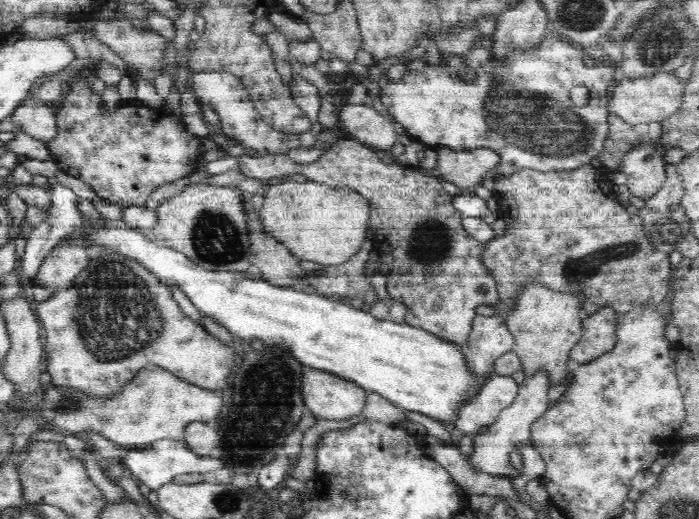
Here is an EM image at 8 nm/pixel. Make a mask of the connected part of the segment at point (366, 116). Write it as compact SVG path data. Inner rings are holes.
M346 104L340 110L344 133L370 147L388 150L398 138L393 123L388 122L373 107L363 104Z

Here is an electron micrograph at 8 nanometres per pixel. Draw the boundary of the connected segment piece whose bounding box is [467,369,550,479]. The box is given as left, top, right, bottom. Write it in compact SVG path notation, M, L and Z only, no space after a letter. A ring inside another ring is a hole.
M541 369L540 372L526 377L521 382L512 404L502 410L487 429L483 429L472 436L473 450L467 459L475 470L490 476L508 477L509 479L520 476L521 472L512 467L510 463L510 454L518 450L518 446L530 443L530 434L532 434L530 426L548 411L549 387L550 380L547 375L547 369Z

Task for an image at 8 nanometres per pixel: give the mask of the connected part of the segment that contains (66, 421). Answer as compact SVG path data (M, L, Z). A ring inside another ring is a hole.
M148 364L148 368L138 372L124 390L120 388L114 396L104 398L106 402L102 398L86 398L86 392L80 392L79 388L52 386L40 404L42 419L46 418L46 425L52 423L72 434L94 430L120 446L141 448L160 439L182 441L188 424L217 422L224 404L216 391L190 384L155 364Z

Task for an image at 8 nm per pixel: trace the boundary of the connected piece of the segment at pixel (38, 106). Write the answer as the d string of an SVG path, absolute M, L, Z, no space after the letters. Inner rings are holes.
M35 96L23 100L10 119L16 130L33 136L40 142L47 143L57 134L56 113L50 109L50 105L44 104Z

